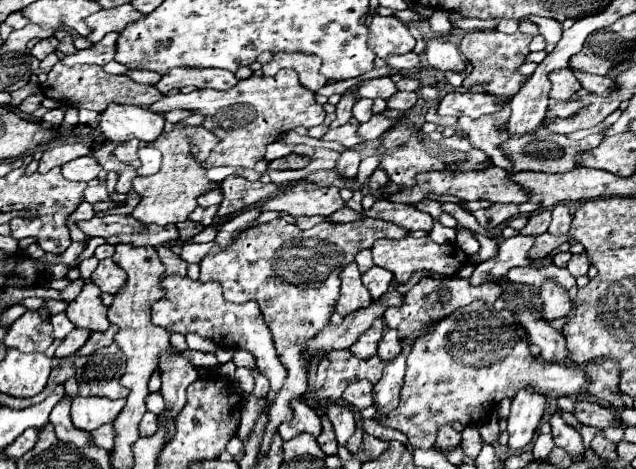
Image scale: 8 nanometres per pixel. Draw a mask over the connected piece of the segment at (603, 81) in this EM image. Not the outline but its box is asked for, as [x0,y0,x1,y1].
[575,72,615,94]

